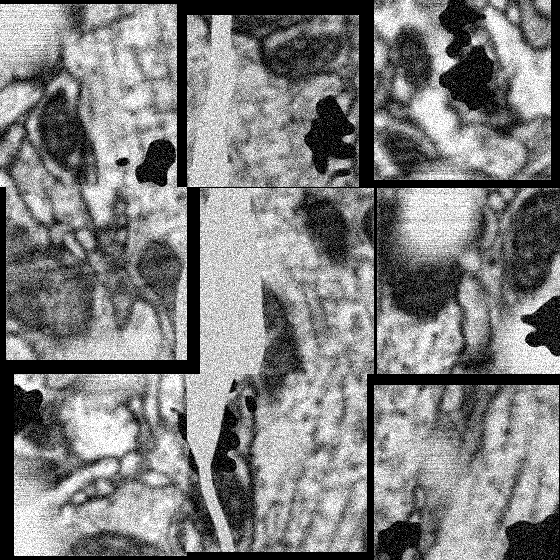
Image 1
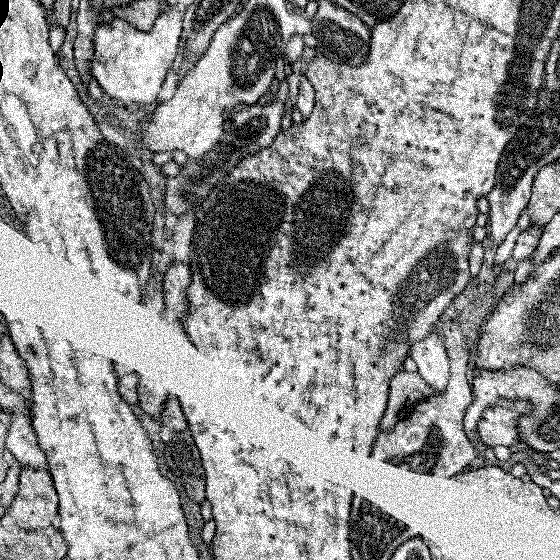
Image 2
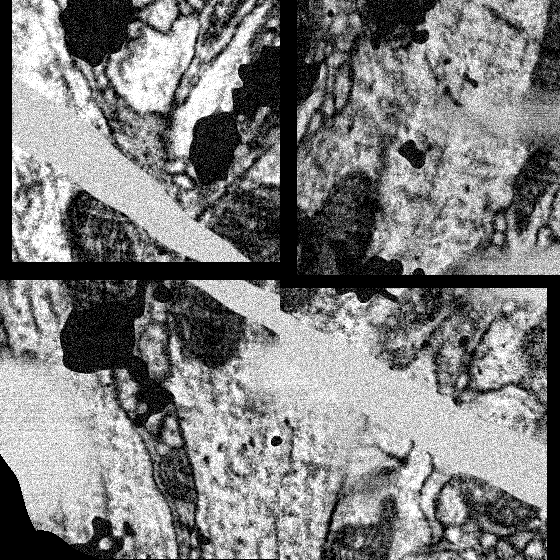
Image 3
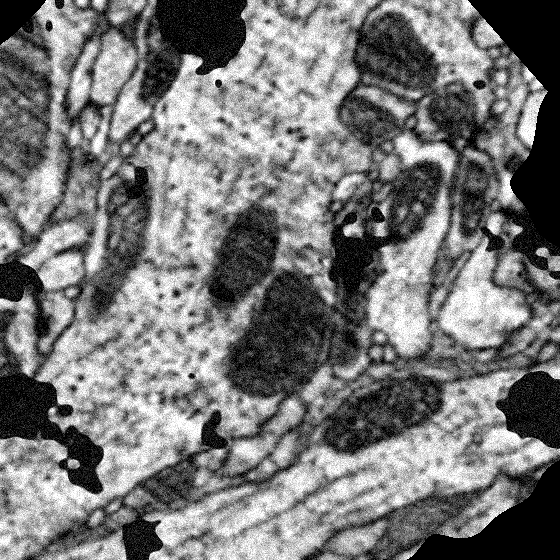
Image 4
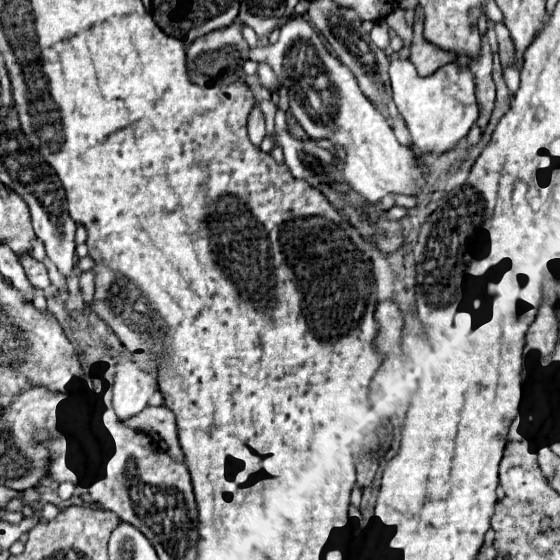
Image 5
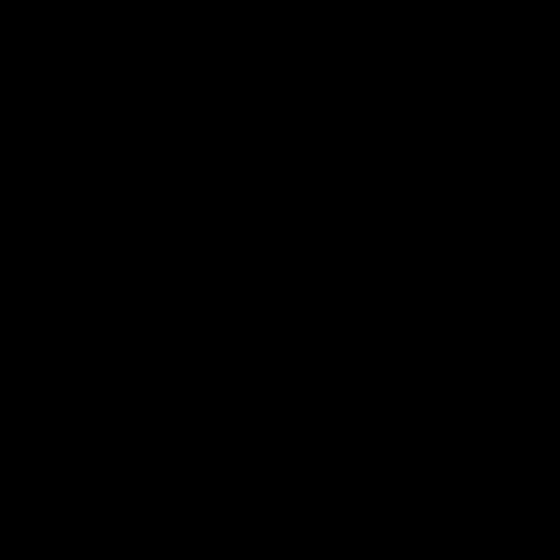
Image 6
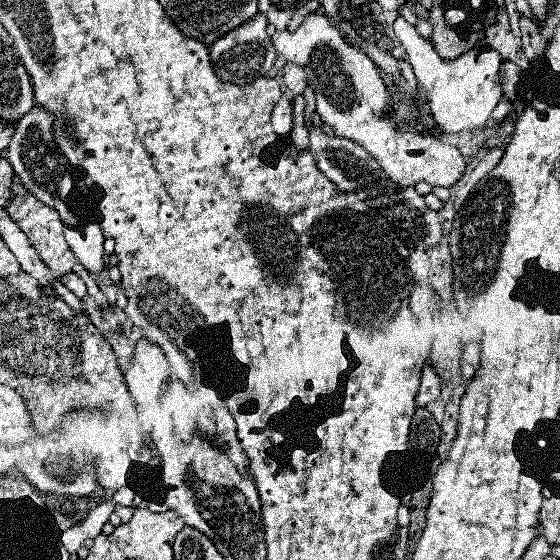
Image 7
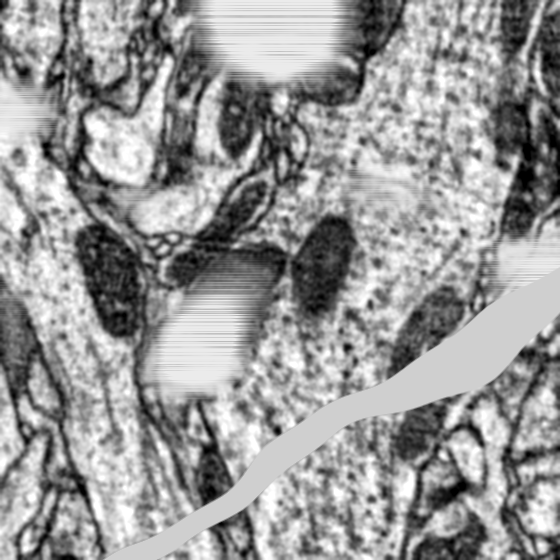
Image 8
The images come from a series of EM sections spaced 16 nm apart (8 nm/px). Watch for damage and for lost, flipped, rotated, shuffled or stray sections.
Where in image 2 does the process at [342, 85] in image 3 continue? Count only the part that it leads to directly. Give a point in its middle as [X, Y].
[306, 97]

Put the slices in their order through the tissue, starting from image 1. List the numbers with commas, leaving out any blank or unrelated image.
1, 7, 8, 4, 2, 5, 3

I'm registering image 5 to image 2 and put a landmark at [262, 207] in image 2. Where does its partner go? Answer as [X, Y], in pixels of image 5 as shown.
[302, 240]

